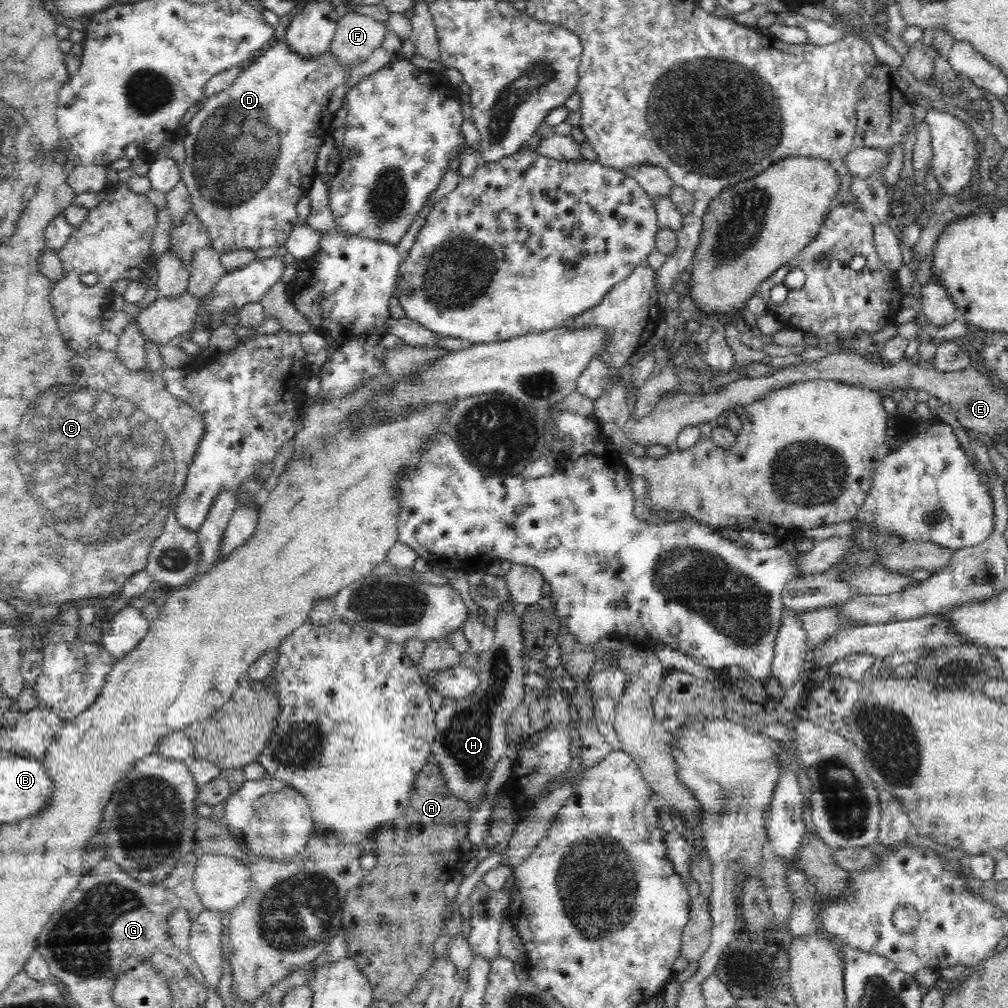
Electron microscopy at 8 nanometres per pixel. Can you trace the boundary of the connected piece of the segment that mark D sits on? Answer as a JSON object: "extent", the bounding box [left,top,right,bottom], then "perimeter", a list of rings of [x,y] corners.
{"extent":[181,41,349,256],"perimeter":[[[285,41],[273,42],[268,48],[257,55],[236,80],[222,92],[212,97],[207,97],[201,104],[200,110],[193,116],[187,126],[187,138],[183,140],[185,146],[185,162],[181,166],[181,178],[186,183],[187,189],[192,197],[192,208],[194,214],[200,219],[209,234],[211,248],[218,251],[222,256],[228,252],[242,251],[244,249],[257,251],[260,248],[277,248],[280,244],[285,244],[292,234],[292,230],[298,225],[298,202],[302,196],[308,196],[313,180],[318,174],[316,172],[316,160],[318,160],[318,150],[325,144],[325,138],[330,134],[331,123],[337,112],[343,106],[344,96],[346,96],[346,78],[349,72],[346,67],[336,63],[332,53],[320,55],[316,60],[300,58],[300,55],[288,50]]]}

